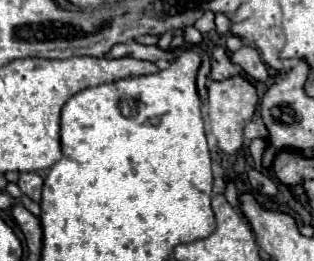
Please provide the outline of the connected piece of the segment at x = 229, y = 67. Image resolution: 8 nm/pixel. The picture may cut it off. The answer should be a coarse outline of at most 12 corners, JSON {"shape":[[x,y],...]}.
{"shape":[[223,46],[211,54],[211,80],[241,74]]}

